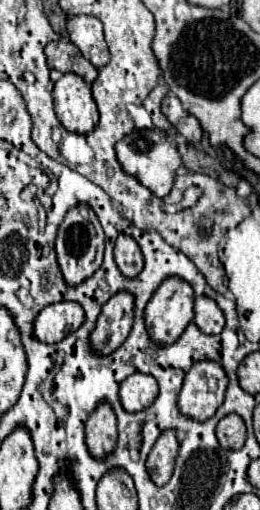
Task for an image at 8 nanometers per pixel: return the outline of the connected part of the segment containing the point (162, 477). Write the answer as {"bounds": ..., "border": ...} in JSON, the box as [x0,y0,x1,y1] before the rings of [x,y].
{"bounds":[145,430,179,486],"border":[[[165,430],[161,434],[161,438],[155,442],[153,450],[149,452],[145,466],[147,466],[149,478],[157,486],[163,486],[169,482],[169,478],[173,474],[177,450],[179,450],[179,440],[175,438],[175,430]]]}

